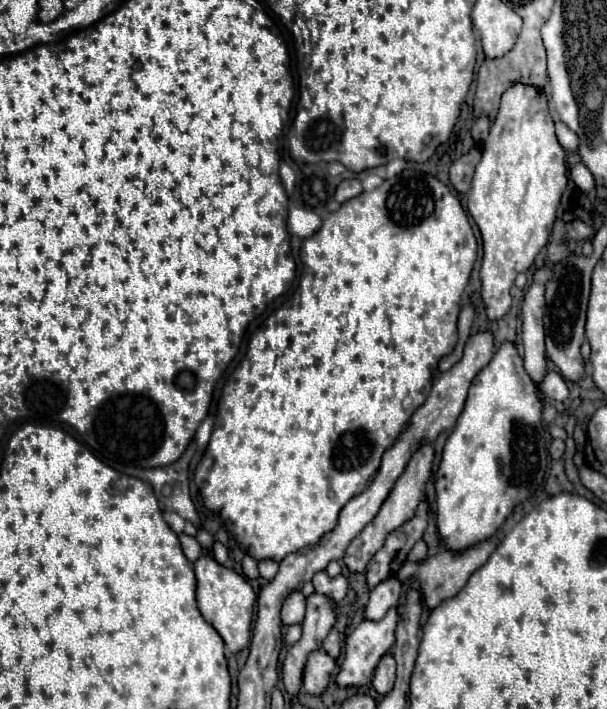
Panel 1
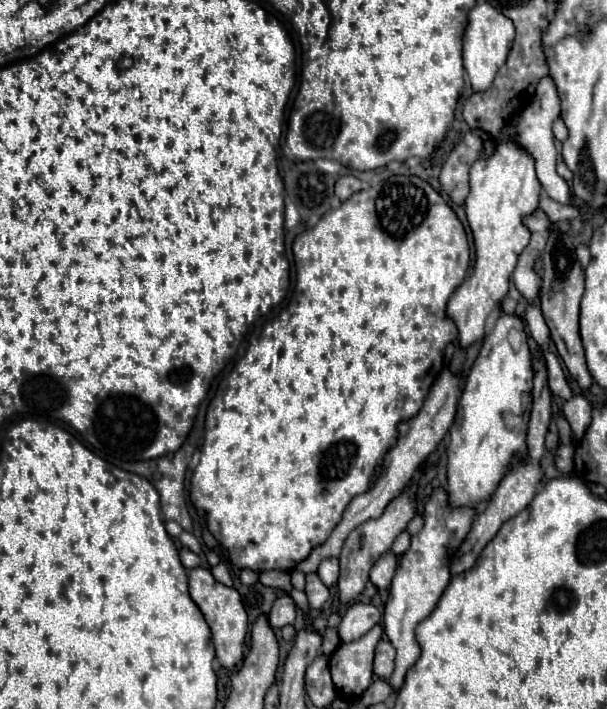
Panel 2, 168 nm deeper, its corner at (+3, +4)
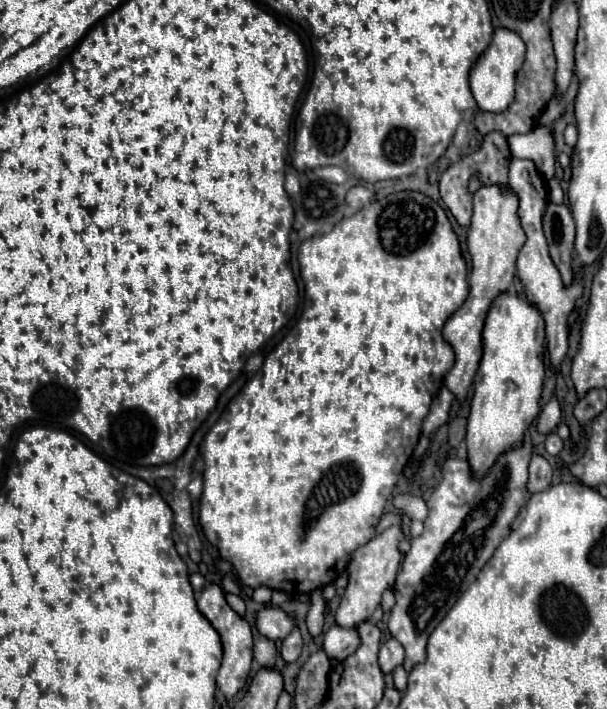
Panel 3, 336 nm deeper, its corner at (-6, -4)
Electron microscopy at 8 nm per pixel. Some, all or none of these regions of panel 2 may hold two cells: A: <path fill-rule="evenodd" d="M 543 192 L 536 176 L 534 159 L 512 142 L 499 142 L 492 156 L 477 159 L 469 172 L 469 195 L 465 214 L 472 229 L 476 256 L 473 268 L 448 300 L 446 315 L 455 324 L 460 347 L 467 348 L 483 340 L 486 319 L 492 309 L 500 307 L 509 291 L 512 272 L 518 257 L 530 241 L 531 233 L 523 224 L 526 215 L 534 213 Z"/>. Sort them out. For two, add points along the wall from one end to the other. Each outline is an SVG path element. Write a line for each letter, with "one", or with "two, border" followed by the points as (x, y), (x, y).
A: one

